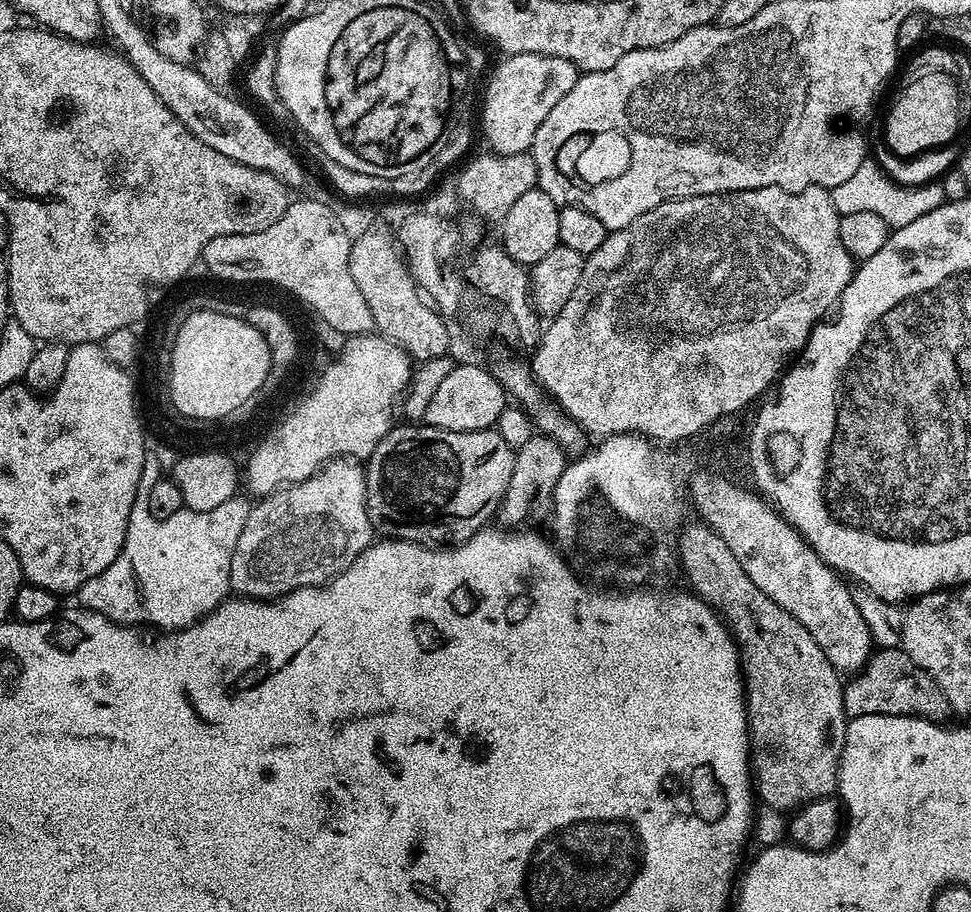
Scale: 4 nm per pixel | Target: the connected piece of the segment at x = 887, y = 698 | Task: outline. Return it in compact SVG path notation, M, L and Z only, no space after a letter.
M901 647L873 651L868 663L849 680L852 681L844 684L845 717L918 716L922 720L944 722L950 716L948 699L938 682L934 682L934 678L930 678L930 674Z

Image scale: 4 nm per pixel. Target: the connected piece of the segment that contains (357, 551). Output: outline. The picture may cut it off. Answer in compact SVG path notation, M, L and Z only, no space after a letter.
M351 458L327 461L308 480L290 484L257 499L249 507L246 526L230 558L229 589L237 597L271 602L299 588L315 588L345 572L373 543L374 533L366 506L365 469Z

